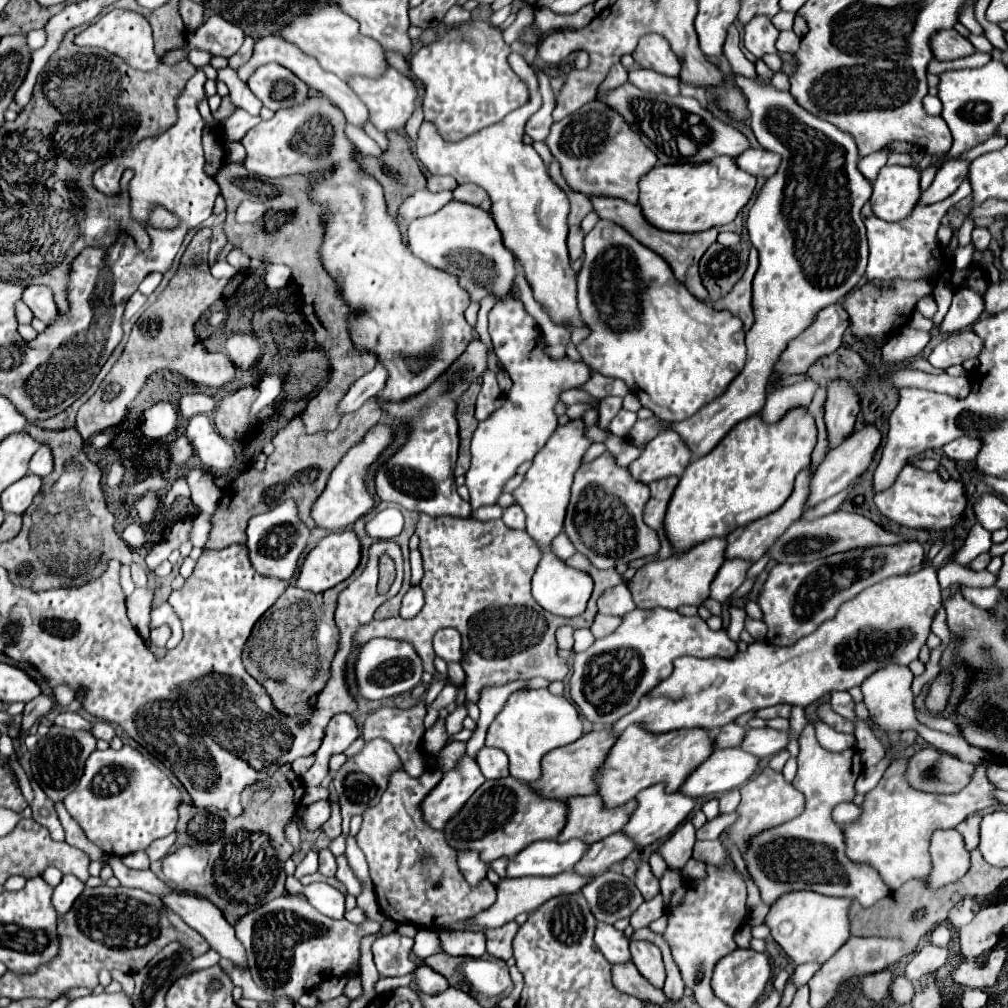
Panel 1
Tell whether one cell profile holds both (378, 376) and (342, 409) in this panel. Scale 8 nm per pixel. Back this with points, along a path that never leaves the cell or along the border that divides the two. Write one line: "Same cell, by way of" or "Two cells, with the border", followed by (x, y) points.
Same cell, by way of (358, 389)

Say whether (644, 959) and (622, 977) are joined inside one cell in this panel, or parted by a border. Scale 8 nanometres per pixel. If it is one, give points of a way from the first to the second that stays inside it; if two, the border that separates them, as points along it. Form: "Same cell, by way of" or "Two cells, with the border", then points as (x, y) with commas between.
Two cells, with the border (630, 960), (634, 963), (634, 966), (639, 970), (639, 973), (643, 975), (643, 977), (649, 983), (651, 983), (653, 987), (662, 988)

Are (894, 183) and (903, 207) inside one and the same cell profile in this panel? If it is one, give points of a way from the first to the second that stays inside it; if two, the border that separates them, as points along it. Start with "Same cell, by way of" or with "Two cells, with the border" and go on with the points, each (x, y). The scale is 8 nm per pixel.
Same cell, by way of (906, 203)

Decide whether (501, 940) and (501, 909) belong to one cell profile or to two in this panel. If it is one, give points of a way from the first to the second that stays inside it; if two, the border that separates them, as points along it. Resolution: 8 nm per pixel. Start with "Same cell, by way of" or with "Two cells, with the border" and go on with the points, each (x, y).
Two cells, with the border (472, 928), (479, 926), (480, 928), (496, 929), (509, 921), (515, 920)

